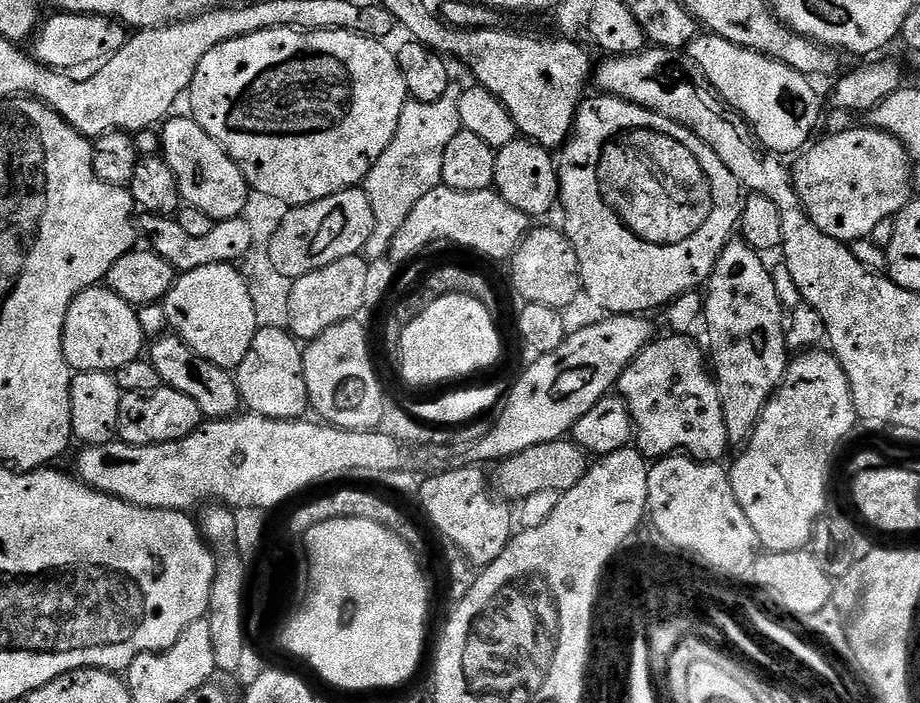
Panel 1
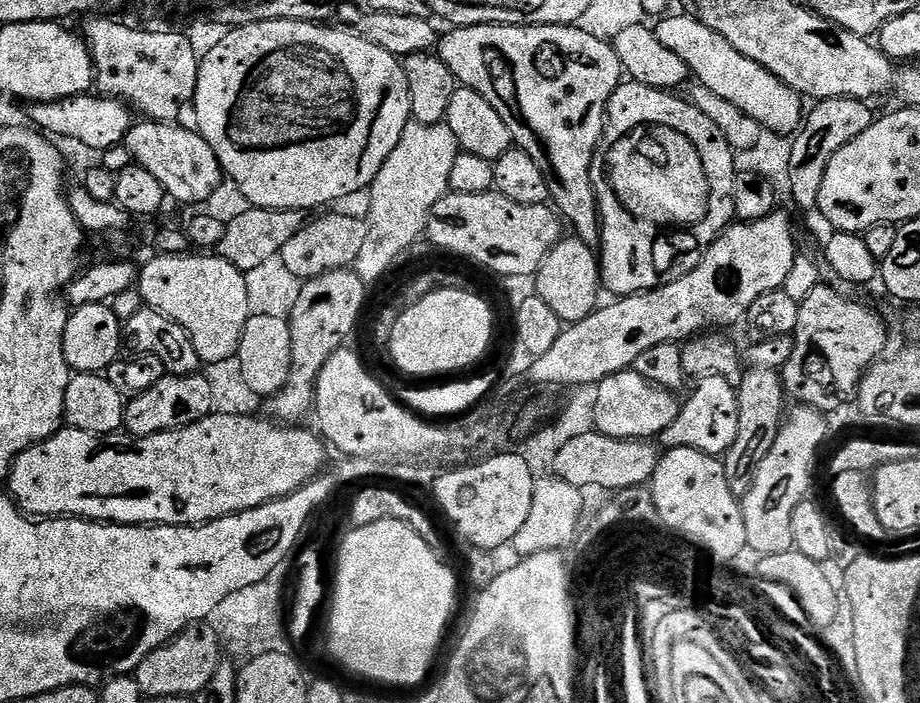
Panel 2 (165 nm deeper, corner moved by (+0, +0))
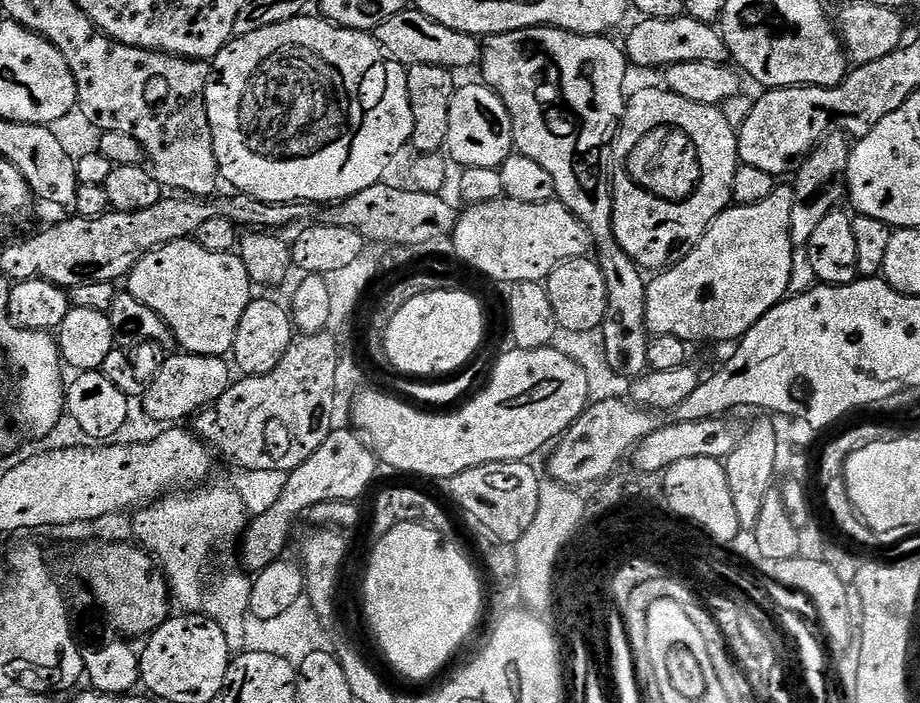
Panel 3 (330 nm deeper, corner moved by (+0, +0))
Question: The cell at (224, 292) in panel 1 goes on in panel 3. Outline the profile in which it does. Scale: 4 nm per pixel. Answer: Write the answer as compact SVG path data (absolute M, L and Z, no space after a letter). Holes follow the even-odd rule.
M195 239L170 241L166 245L146 254L134 266L134 270L126 277L126 291L142 306L150 306L162 322L172 331L177 345L185 352L202 354L203 356L227 357L234 346L234 334L238 334L238 322L242 322L242 314L246 314L246 306L254 299L254 283L248 277L248 271L239 255L227 252L213 254L211 250L202 250Z

